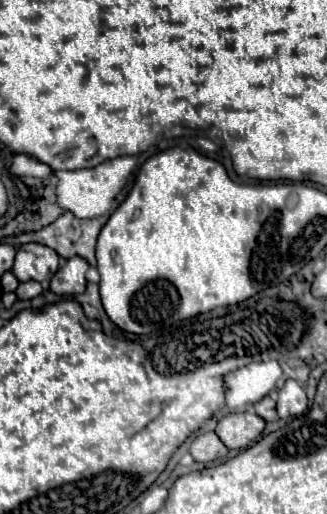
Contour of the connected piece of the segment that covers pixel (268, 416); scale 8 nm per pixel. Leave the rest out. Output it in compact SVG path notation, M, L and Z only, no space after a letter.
M265 396L261 402L257 402L255 404L255 410L257 410L257 414L263 418L263 420L267 420L267 422L275 422L275 420L279 420L279 416L277 416L277 402L275 402L275 396Z

